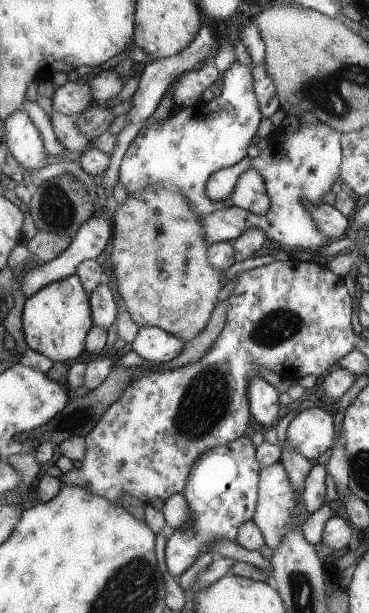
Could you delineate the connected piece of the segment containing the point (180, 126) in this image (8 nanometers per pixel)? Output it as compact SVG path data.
M233 61L223 73L222 91L216 97L208 102L197 101L192 105L173 107L164 121L156 121L138 131L121 159L117 181L122 185L126 195L134 195L142 191L146 185L156 185L156 183L176 187L188 199L188 205L192 205L192 209L202 217L228 205L242 205L240 201L234 201L238 199L236 195L229 195L222 201L212 201L207 197L206 183L216 171L234 165L246 156L246 149L256 133L258 121L260 121L260 111L258 111L258 99L252 91L250 68Z

